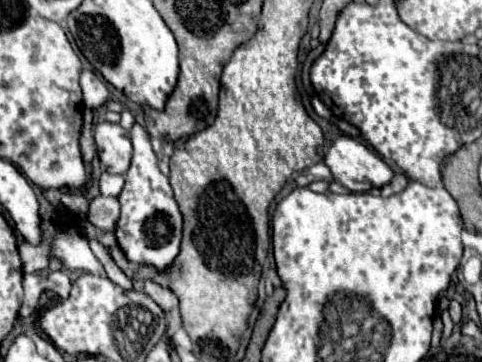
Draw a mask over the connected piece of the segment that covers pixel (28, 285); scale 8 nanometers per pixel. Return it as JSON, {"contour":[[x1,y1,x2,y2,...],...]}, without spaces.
{"contour":[[37,273,33,275,23,275,23,287,25,287,25,299,23,305,19,309,19,315,31,315,37,309,39,303,39,295,43,293,43,285,41,285,41,277]]}

